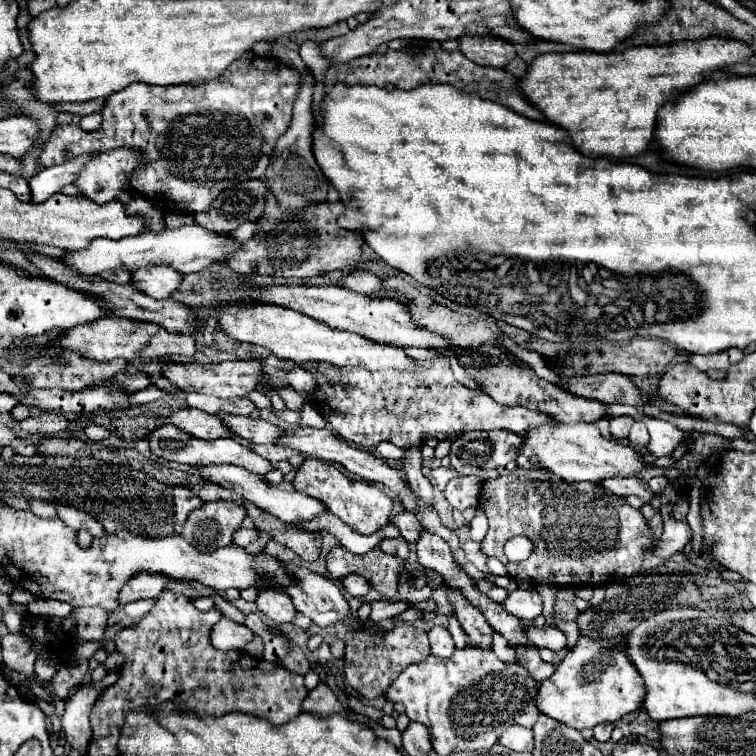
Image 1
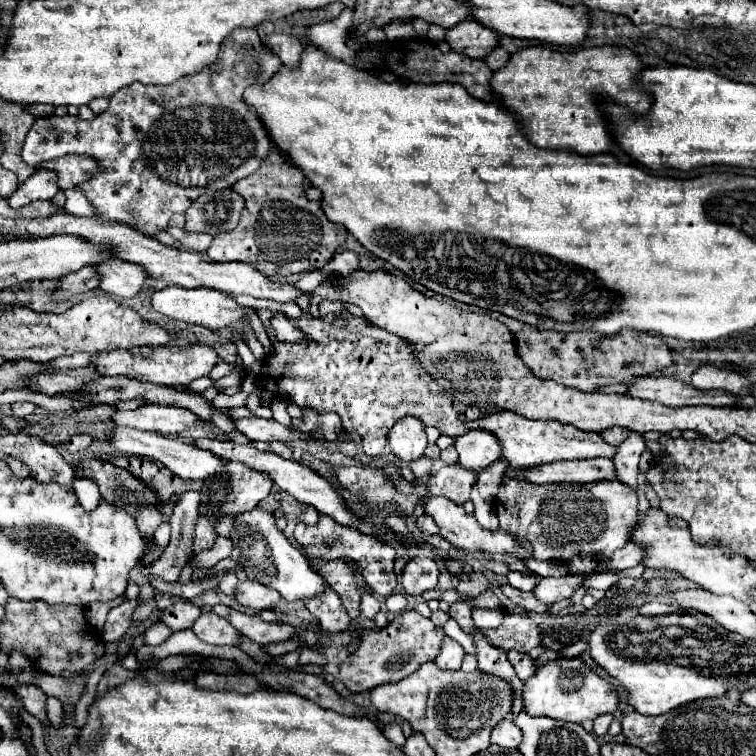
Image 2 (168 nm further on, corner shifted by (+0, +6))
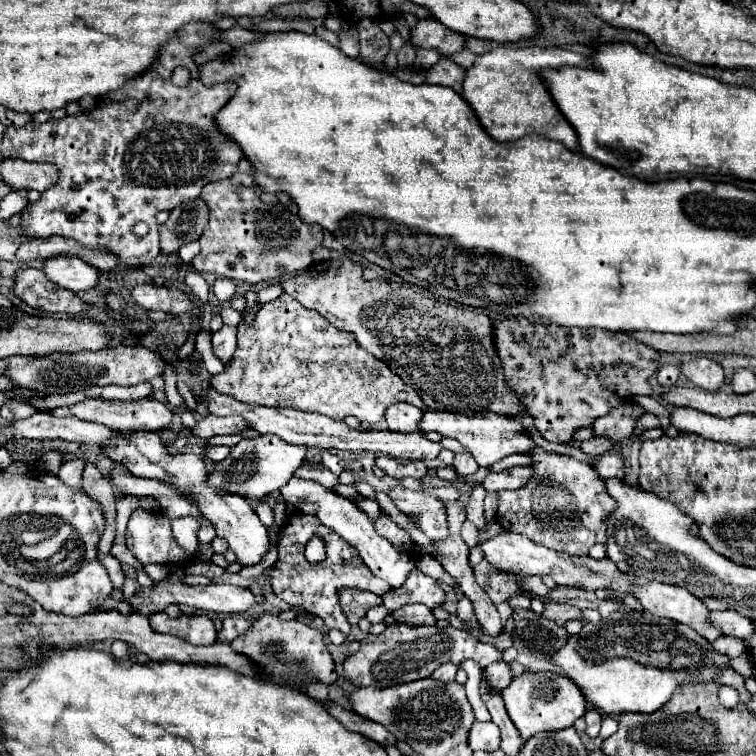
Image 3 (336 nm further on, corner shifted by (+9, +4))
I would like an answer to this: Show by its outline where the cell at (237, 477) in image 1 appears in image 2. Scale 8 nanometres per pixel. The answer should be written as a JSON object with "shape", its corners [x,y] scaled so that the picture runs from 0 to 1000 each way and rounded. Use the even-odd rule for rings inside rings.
{"shape":[[[152,563],[147,571],[144,585],[152,590],[152,595],[157,601],[165,603],[187,603],[187,606],[202,606],[210,608],[216,616],[221,616],[229,627],[245,632],[245,635],[271,635],[276,632],[282,624],[290,624],[295,619],[292,606],[282,603],[274,595],[266,595],[255,587],[245,587],[237,579],[221,579],[213,577],[208,571],[194,571],[194,569],[181,569],[181,566],[171,566],[171,563]]]}

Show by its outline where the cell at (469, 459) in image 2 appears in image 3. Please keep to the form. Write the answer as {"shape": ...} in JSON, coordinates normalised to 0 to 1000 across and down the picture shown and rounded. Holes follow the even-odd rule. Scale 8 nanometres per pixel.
{"shape":[[[608,598],[608,601],[603,601],[598,616],[601,616],[601,622],[603,622],[606,627],[627,627],[627,624],[632,622],[632,614],[630,614],[627,603],[619,601],[619,598]]]}

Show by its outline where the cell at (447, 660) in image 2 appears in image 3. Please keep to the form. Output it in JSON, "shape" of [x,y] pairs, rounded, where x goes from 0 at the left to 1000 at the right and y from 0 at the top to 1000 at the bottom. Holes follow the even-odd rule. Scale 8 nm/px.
{"shape":[[[590,876],[587,881],[579,881],[579,884],[574,886],[571,897],[582,899],[582,902],[598,902],[598,899],[601,899],[601,894],[603,894],[603,886],[606,886],[606,881],[603,881],[603,878]]]}

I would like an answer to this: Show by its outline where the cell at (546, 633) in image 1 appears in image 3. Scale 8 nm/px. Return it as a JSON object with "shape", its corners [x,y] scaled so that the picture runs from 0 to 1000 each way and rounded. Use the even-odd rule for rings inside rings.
{"shape":[[[516,825],[505,839],[489,839],[479,847],[479,854],[471,865],[455,873],[455,897],[466,907],[495,907],[513,910],[534,902],[548,902],[566,897],[582,878],[614,873],[627,873],[638,884],[664,870],[664,860],[653,852],[635,849],[624,844],[616,833],[606,831],[579,831],[579,828],[540,828],[540,825]]]}

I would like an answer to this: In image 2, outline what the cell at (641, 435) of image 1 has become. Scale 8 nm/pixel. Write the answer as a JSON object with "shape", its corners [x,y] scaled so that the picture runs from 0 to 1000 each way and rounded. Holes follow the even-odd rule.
{"shape":[[[835,571],[835,577],[819,590],[816,601],[811,603],[811,616],[816,624],[816,635],[824,640],[843,646],[843,630],[845,630],[845,603],[853,595],[853,582],[848,574]]]}

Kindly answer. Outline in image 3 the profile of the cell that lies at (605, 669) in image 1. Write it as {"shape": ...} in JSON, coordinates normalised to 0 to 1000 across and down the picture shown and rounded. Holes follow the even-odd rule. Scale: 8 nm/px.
{"shape":[[[693,889],[690,894],[677,897],[675,907],[664,915],[664,921],[672,947],[683,958],[690,979],[698,979],[701,974],[714,968],[754,963],[759,952],[772,950],[778,939],[770,913],[754,897],[730,889]]]}

